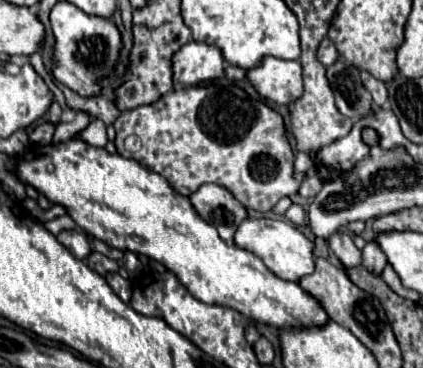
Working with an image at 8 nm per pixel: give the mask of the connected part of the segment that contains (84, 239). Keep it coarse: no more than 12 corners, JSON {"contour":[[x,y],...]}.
{"contour":[[61,231],[59,239],[77,259],[87,259],[91,241],[81,231]]}

